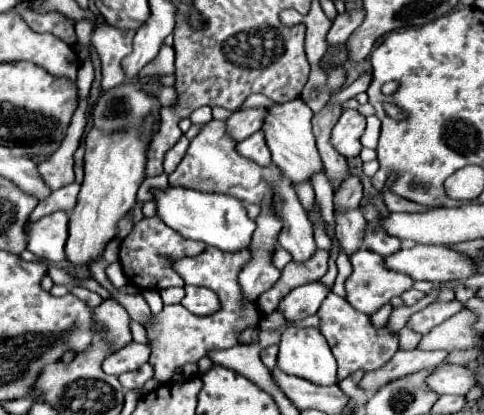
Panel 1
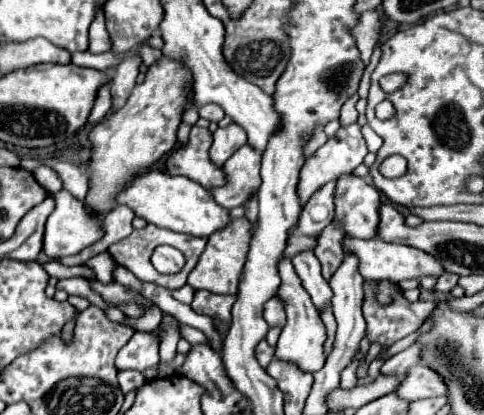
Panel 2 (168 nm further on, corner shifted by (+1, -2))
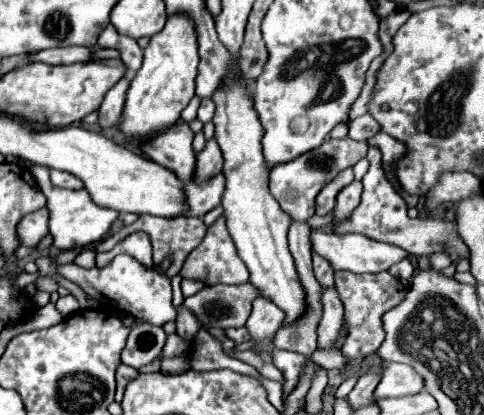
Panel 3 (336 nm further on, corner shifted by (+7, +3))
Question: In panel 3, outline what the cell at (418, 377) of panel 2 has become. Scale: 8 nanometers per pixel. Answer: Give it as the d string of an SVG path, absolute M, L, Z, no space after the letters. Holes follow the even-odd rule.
M388 364L380 384L374 390L378 398L394 398L394 396L410 396L418 394L424 388L424 380L412 366L408 364Z

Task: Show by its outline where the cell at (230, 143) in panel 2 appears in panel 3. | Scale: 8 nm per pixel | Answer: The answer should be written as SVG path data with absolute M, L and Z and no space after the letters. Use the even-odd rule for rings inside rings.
M216 138L208 140L204 150L196 156L196 180L206 180L222 170L222 152Z

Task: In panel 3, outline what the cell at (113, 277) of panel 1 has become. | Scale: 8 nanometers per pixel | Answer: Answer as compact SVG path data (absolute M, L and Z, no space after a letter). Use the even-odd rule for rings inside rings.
M86 248L86 250L82 250L82 252L76 256L74 264L76 264L76 266L82 266L82 268L92 268L92 266L96 266L94 258L96 258L96 250L94 250L94 248Z

